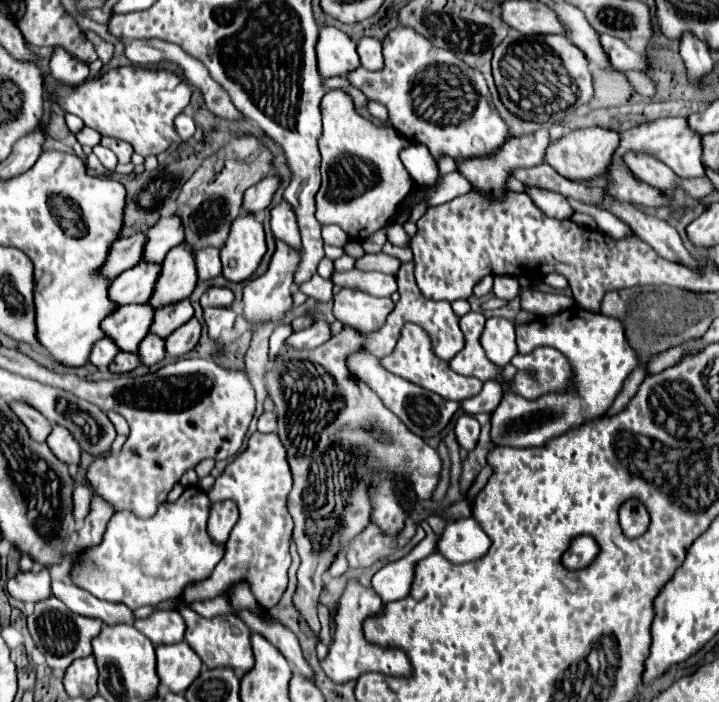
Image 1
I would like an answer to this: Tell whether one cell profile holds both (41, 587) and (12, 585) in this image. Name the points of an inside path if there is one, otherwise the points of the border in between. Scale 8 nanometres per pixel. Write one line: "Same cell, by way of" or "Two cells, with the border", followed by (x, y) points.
Same cell, by way of (33, 589)

